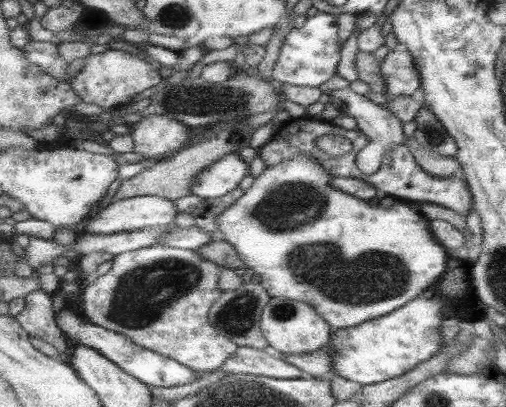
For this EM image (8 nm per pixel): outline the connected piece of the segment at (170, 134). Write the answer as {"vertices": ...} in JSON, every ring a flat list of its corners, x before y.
{"vertices":[[148,115,139,119,127,132,132,139,131,152,147,158,170,154,189,139,187,126,166,115]]}

